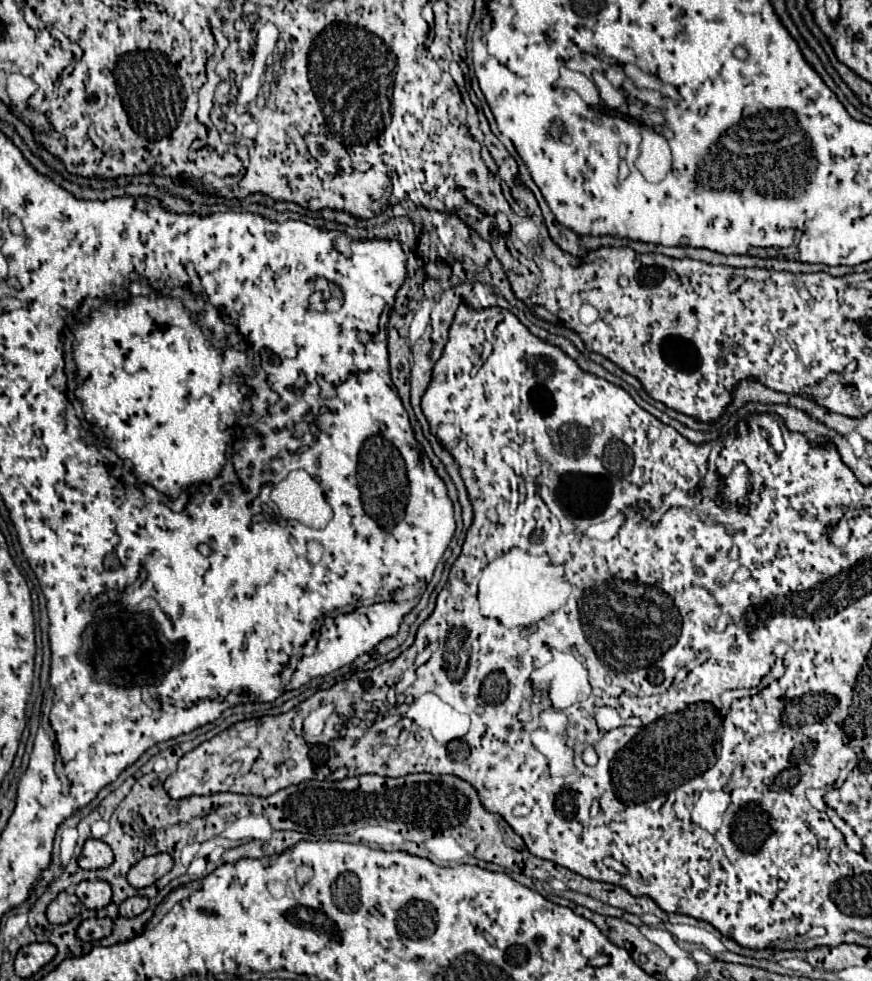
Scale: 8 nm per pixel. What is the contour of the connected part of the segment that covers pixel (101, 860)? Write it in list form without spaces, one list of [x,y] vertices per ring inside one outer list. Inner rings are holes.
[[[86,840],[82,856],[78,858],[78,864],[82,870],[98,870],[98,868],[108,868],[114,860],[112,848],[104,844],[102,840]]]

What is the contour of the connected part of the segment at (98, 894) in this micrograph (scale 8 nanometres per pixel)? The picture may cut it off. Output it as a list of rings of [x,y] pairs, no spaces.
[[[104,880],[82,882],[76,886],[76,896],[88,910],[102,910],[112,900],[112,888]]]

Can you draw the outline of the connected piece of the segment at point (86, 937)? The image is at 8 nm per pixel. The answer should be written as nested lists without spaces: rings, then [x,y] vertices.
[[[88,918],[78,928],[78,938],[82,942],[96,942],[104,936],[110,936],[112,920],[110,918]]]

